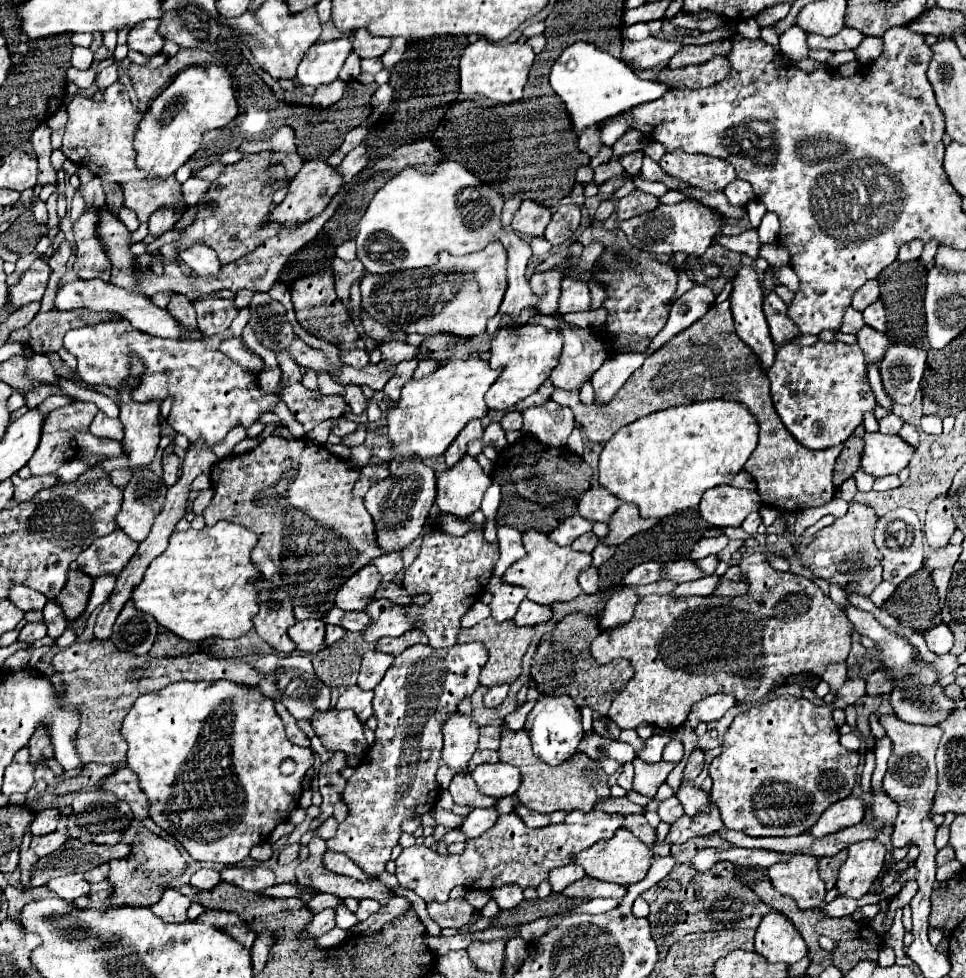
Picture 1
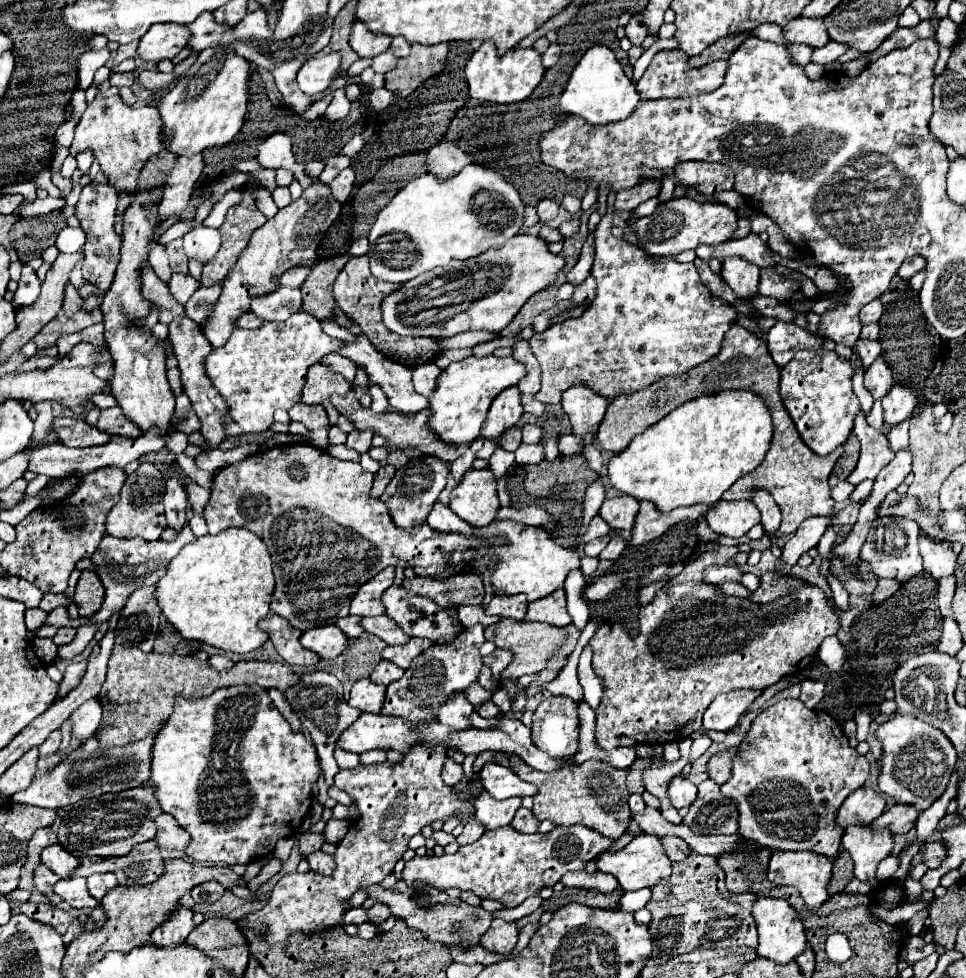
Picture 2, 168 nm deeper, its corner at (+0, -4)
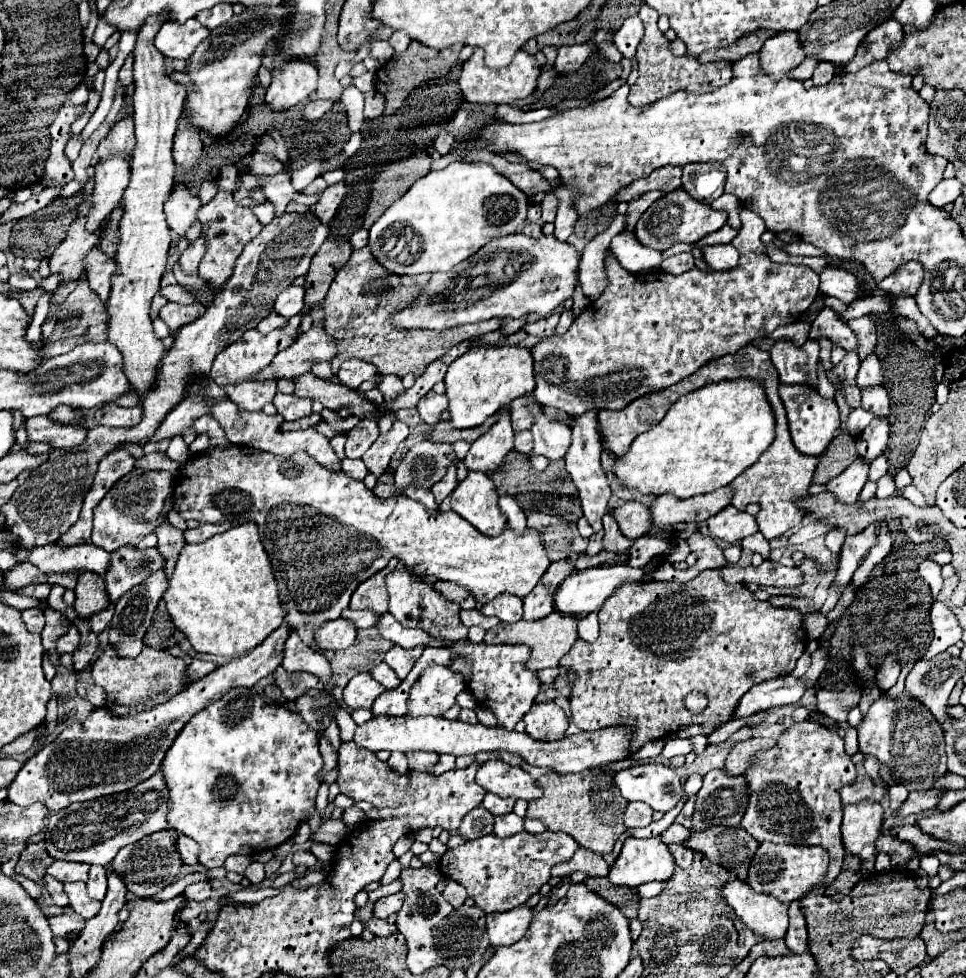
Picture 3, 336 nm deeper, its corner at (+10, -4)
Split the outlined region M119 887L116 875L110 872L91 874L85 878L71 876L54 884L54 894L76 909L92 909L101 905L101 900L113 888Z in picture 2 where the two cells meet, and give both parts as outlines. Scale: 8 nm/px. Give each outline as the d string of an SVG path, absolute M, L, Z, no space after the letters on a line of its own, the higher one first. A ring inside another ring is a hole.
M110 872L91 874L87 877L87 887L90 895L101 901L113 888L119 887L116 875Z
M71 876L69 879L62 879L54 884L54 894L60 895L63 901L70 903L76 909L92 909L101 905L101 901L96 900L89 893L87 878L82 876Z

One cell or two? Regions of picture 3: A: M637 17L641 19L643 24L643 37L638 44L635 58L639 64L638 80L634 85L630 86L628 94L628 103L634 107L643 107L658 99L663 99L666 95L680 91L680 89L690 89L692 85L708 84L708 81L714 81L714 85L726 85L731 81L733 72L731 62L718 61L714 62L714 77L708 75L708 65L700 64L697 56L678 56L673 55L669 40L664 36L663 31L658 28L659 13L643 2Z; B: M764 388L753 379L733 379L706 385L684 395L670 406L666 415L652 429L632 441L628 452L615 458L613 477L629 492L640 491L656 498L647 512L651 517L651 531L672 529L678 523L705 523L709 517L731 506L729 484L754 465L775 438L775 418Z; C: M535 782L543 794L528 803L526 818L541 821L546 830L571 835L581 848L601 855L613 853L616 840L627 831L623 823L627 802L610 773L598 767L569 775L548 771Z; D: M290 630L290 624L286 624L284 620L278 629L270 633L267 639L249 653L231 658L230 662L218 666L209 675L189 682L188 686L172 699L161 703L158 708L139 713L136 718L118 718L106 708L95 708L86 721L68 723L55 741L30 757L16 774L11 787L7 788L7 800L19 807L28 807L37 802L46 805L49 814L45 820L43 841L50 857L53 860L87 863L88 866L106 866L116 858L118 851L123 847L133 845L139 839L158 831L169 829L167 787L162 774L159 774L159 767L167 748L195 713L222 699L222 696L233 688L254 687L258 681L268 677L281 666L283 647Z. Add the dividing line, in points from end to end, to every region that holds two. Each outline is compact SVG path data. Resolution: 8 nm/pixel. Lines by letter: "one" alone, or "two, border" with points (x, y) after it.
A: one
B: two, border (728, 486), (719, 486), (709, 492), (683, 499), (675, 497), (671, 493), (656, 496)
C: one
D: two, border (158, 772), (127, 790), (74, 801), (68, 806), (49, 812)

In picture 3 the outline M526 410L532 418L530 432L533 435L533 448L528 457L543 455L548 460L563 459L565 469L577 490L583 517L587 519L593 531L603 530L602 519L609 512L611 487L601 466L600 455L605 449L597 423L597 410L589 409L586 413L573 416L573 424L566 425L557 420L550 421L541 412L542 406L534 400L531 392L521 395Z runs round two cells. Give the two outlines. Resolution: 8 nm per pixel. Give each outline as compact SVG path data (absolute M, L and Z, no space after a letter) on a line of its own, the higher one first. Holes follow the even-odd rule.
M531 392L521 395L521 398L532 418L529 431L533 435L533 448L527 456L543 455L548 460L563 459L571 442L571 426L557 420L548 420Z
M589 409L586 413L573 416L571 426L571 442L567 448L566 456L563 457L565 469L572 479L575 490L577 490L579 502L583 511L583 517L587 519L593 531L603 530L602 519L609 512L609 499L611 487L601 466L600 455L605 449L601 441L601 435L597 423L597 410Z

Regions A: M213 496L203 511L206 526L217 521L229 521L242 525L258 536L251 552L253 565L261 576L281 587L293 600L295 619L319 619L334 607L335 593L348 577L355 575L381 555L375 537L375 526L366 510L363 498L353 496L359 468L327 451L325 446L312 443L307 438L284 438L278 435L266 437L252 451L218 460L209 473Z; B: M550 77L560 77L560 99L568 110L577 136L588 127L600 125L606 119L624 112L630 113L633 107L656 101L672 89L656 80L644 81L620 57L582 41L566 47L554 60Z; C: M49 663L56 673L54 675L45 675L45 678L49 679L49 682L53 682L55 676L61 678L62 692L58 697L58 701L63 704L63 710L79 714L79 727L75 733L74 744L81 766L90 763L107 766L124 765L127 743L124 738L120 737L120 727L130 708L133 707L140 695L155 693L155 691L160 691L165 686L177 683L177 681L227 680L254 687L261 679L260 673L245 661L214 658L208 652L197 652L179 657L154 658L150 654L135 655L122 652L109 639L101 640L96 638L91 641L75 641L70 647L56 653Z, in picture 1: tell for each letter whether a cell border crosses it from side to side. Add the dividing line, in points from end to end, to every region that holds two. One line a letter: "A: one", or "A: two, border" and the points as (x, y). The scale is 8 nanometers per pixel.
A: one
B: one
C: one

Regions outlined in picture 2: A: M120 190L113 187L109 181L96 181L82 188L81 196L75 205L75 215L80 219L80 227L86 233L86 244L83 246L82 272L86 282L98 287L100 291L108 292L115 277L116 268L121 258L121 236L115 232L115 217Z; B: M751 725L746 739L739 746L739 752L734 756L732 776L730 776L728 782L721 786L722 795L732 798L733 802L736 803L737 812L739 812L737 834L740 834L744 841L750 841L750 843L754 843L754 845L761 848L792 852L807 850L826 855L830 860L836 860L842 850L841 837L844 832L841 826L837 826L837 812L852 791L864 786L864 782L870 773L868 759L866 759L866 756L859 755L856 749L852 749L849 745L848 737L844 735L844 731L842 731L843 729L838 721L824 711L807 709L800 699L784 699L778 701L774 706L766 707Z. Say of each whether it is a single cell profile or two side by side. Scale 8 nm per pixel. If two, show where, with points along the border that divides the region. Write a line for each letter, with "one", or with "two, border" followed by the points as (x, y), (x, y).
A: one
B: one

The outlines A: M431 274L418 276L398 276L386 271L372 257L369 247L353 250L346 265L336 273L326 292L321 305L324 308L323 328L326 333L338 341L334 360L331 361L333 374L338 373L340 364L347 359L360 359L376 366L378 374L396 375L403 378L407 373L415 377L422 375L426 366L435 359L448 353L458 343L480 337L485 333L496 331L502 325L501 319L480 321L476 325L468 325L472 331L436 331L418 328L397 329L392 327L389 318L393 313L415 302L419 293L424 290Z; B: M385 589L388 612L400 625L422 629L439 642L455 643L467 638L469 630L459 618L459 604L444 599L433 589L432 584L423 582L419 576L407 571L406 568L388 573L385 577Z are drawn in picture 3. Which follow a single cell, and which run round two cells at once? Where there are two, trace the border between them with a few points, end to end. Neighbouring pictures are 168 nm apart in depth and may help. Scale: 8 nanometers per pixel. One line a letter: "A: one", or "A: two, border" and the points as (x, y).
A: one
B: one

